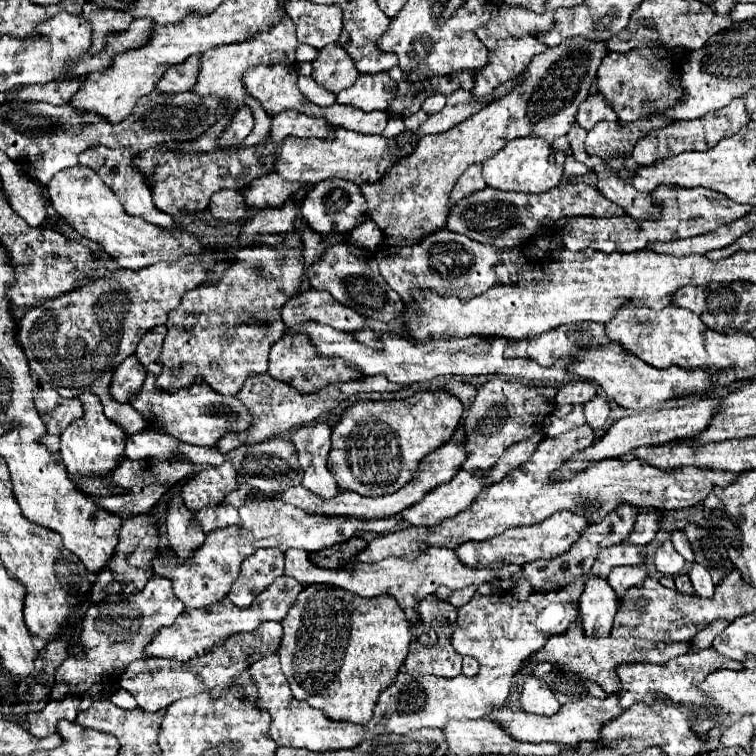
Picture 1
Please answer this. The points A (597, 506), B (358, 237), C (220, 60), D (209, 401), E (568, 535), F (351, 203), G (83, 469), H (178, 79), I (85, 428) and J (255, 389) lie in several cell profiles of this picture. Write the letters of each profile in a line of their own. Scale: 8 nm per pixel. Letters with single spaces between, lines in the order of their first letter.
A
B
C
D
E
F
G I
H
J

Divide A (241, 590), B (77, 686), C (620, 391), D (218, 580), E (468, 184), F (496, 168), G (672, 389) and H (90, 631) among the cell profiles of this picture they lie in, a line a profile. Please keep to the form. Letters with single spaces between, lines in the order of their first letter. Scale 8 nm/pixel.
A
B H
C G
D
E
F

